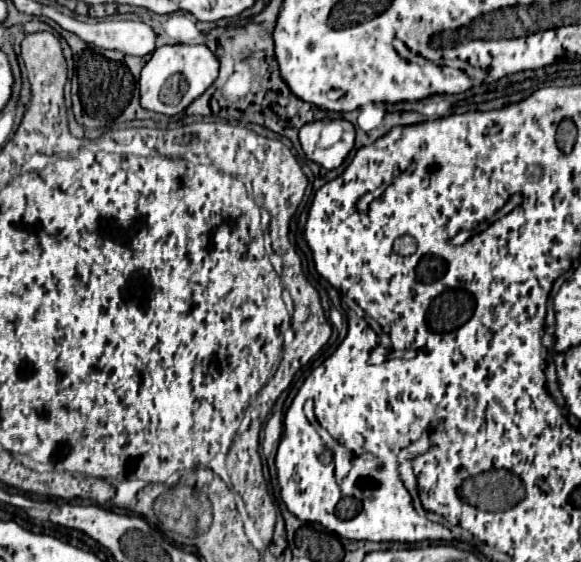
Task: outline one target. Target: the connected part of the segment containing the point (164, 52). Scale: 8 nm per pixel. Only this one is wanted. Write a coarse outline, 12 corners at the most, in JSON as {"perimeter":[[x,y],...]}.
{"perimeter":[[205,45],[155,49],[141,107],[175,115],[217,77]]}

